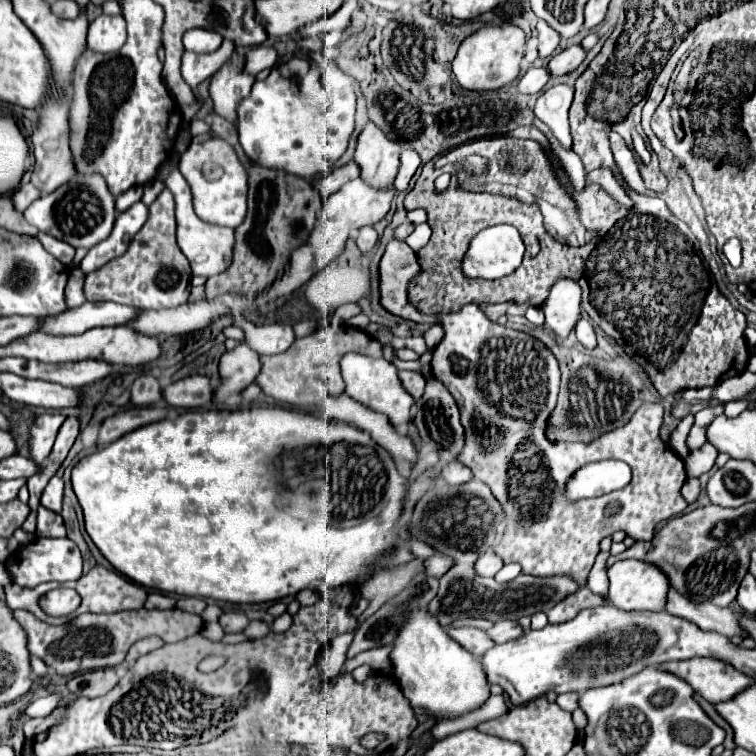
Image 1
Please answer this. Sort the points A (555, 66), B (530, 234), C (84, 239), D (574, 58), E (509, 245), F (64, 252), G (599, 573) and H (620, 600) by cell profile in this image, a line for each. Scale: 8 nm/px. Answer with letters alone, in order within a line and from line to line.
A D
B
C
E
F
G
H

